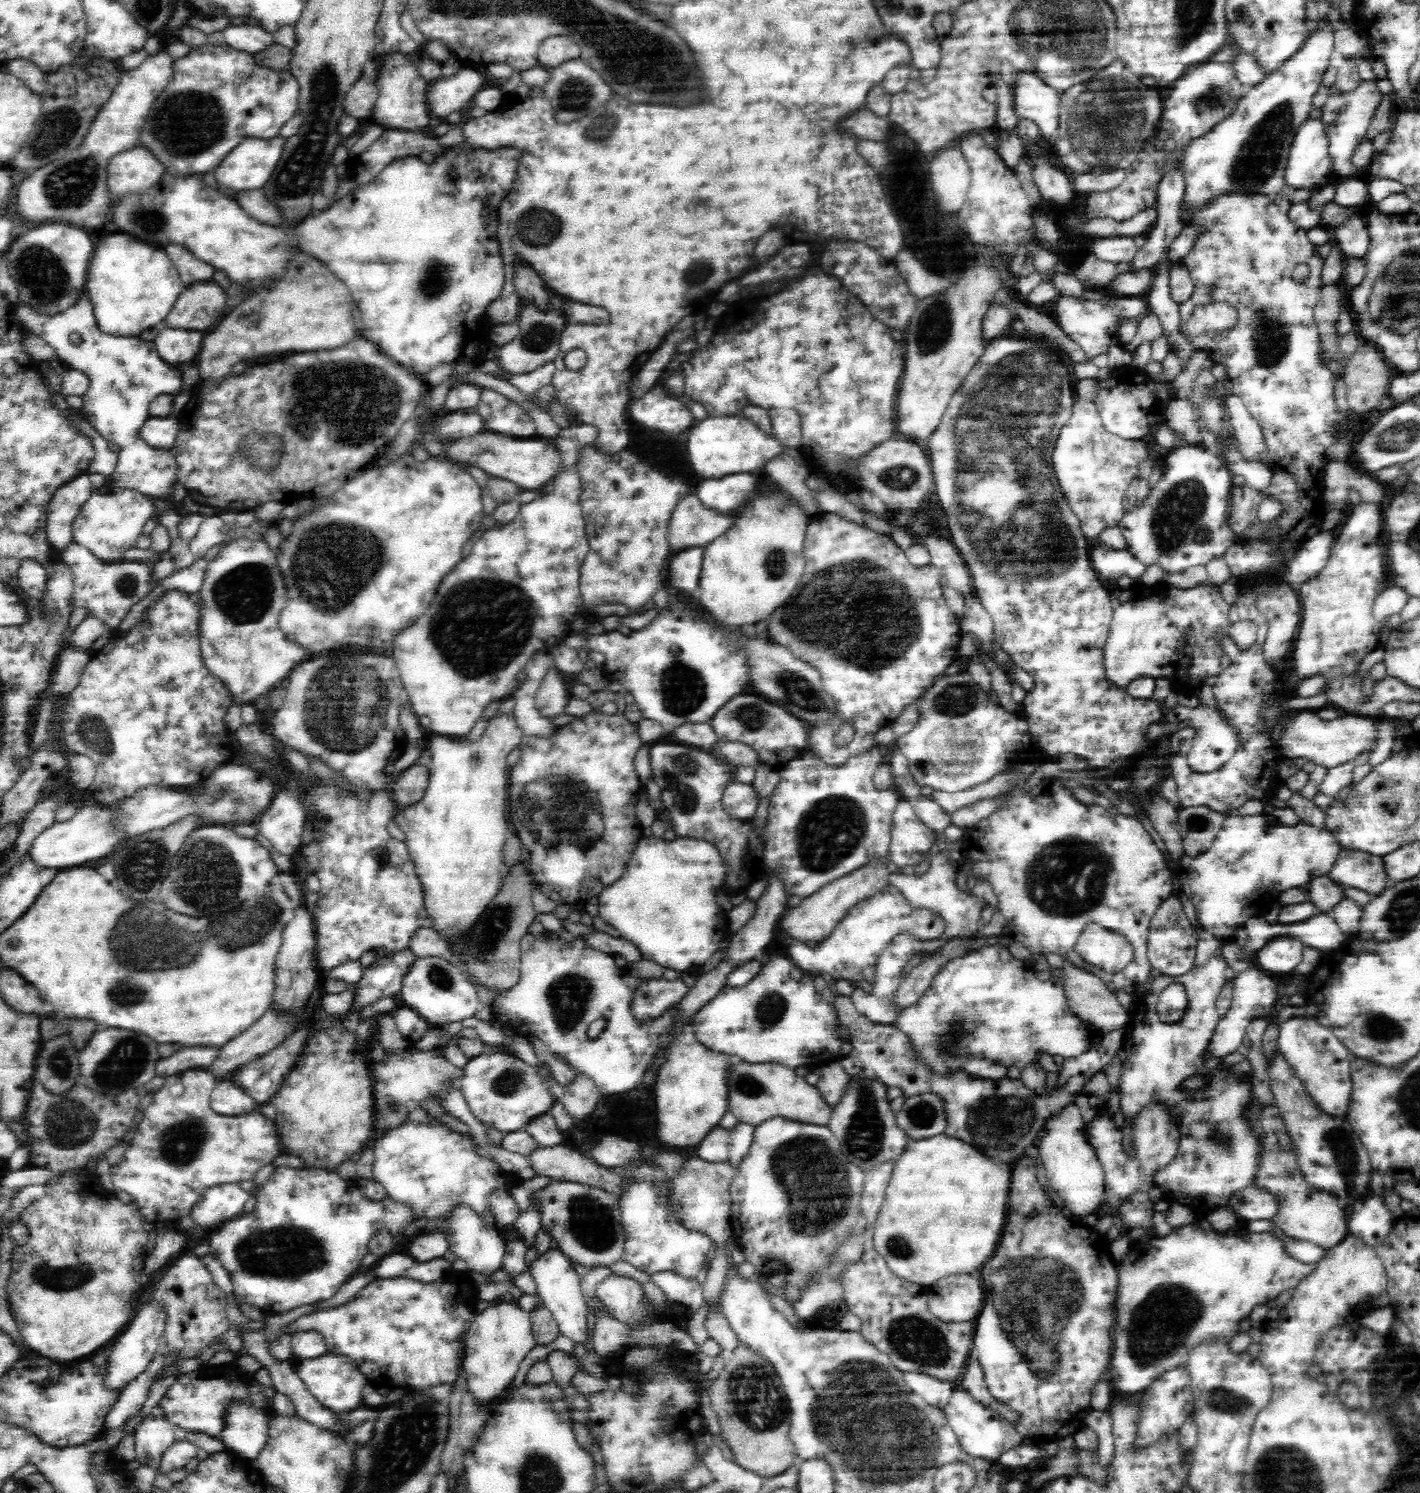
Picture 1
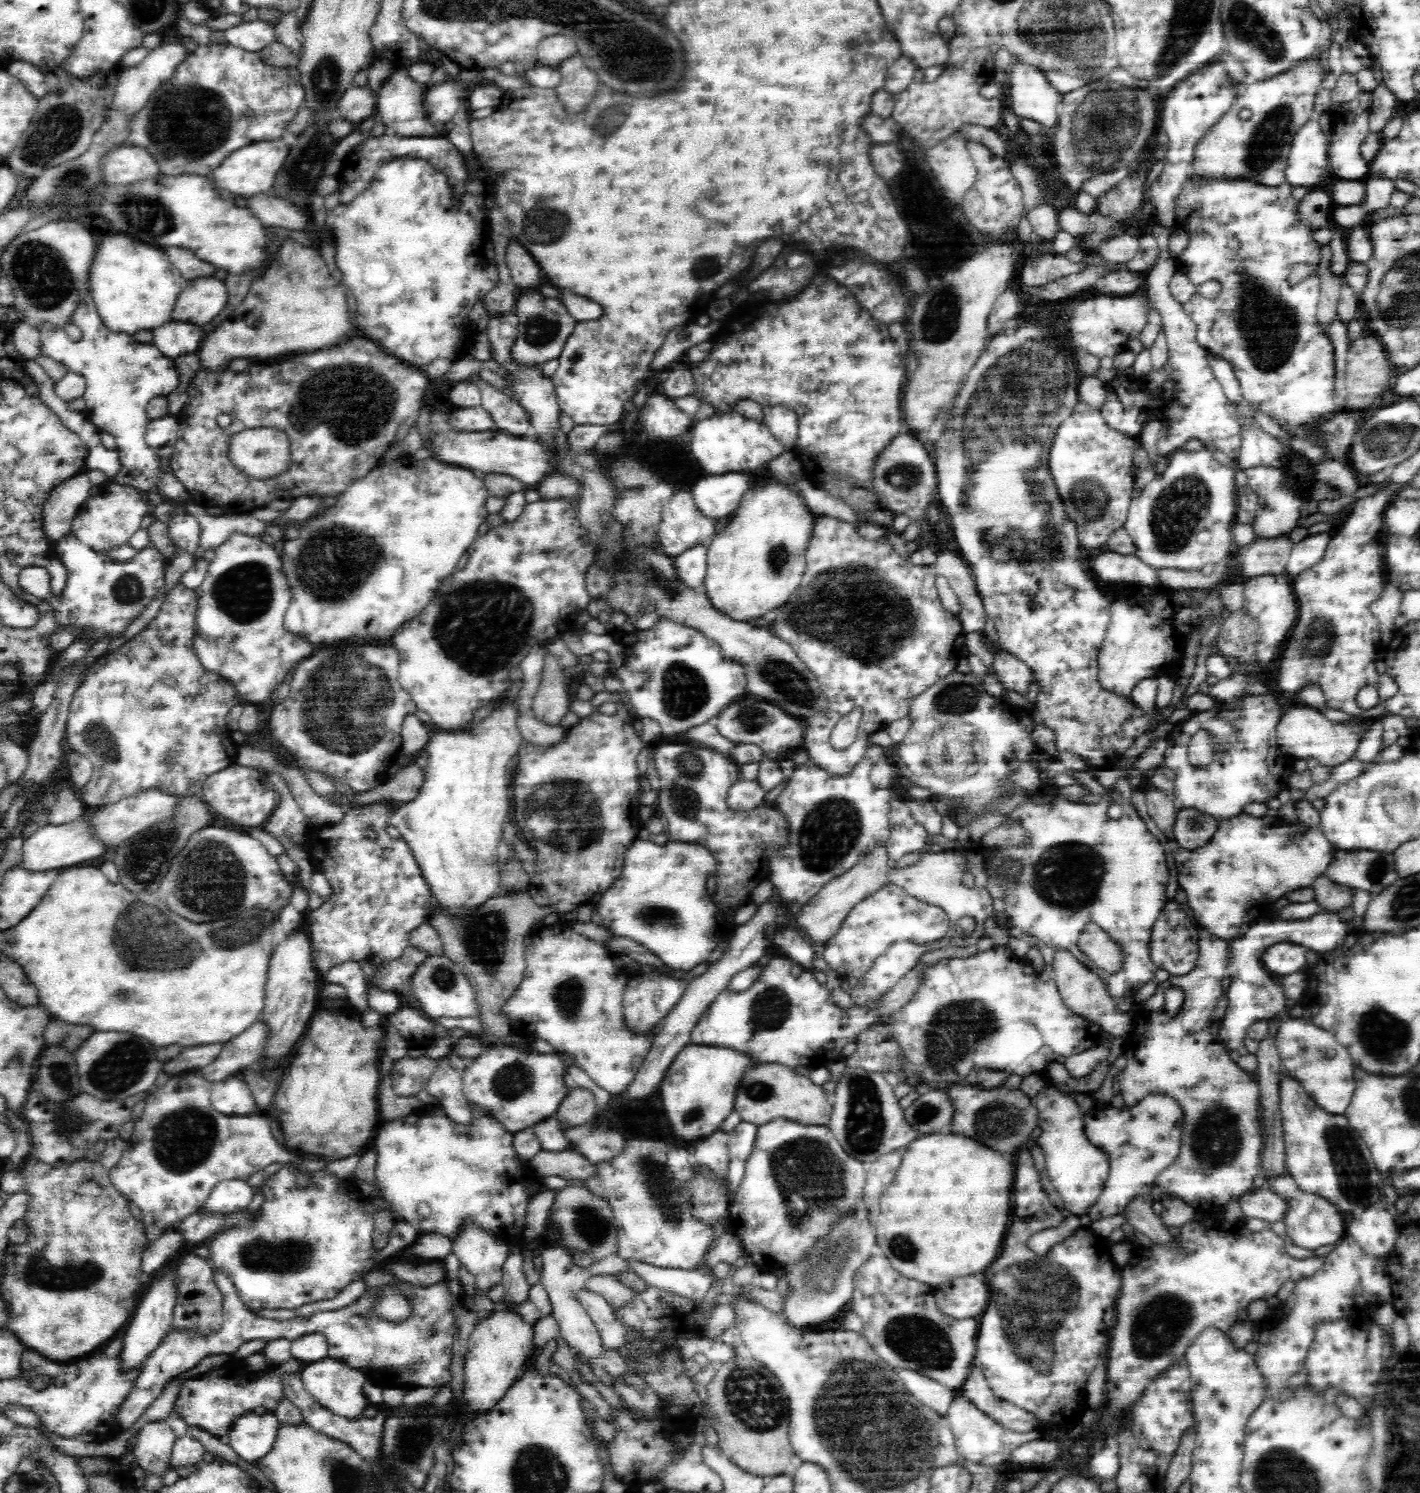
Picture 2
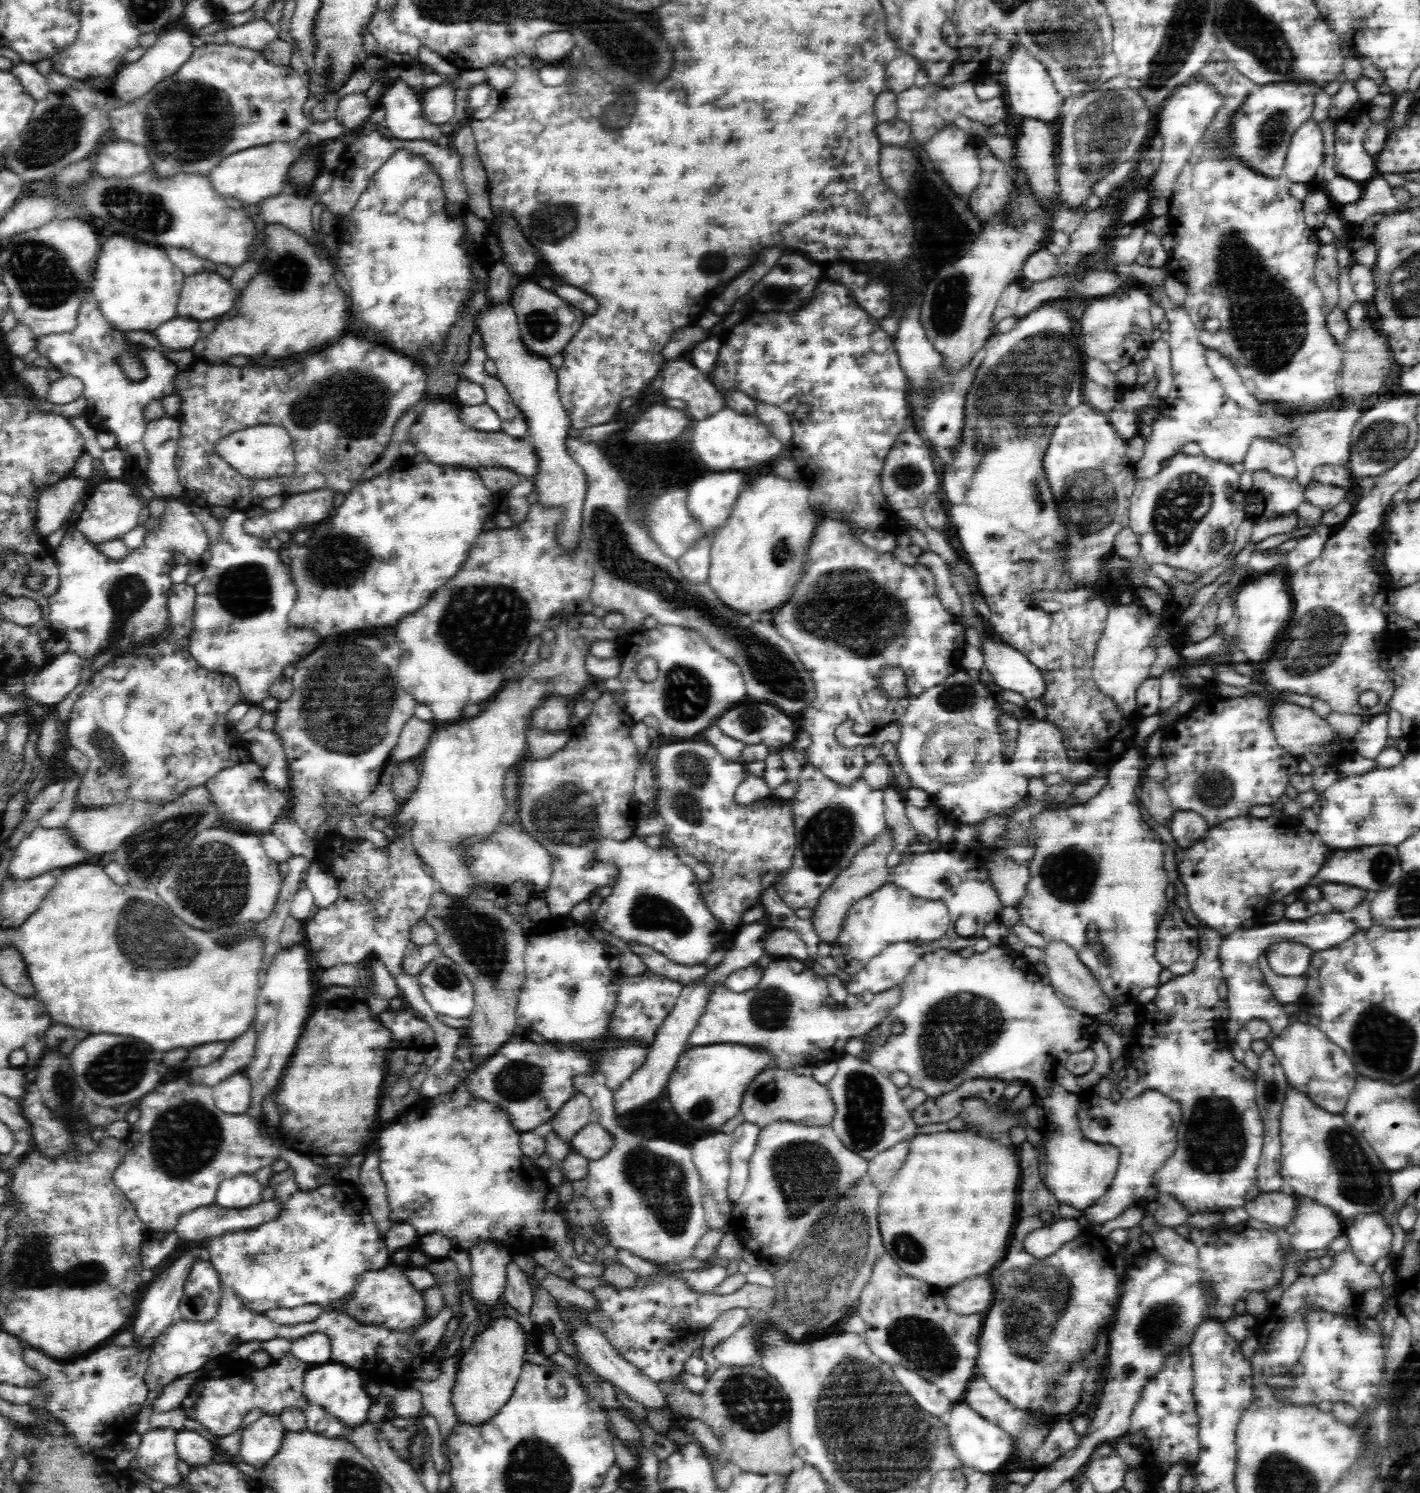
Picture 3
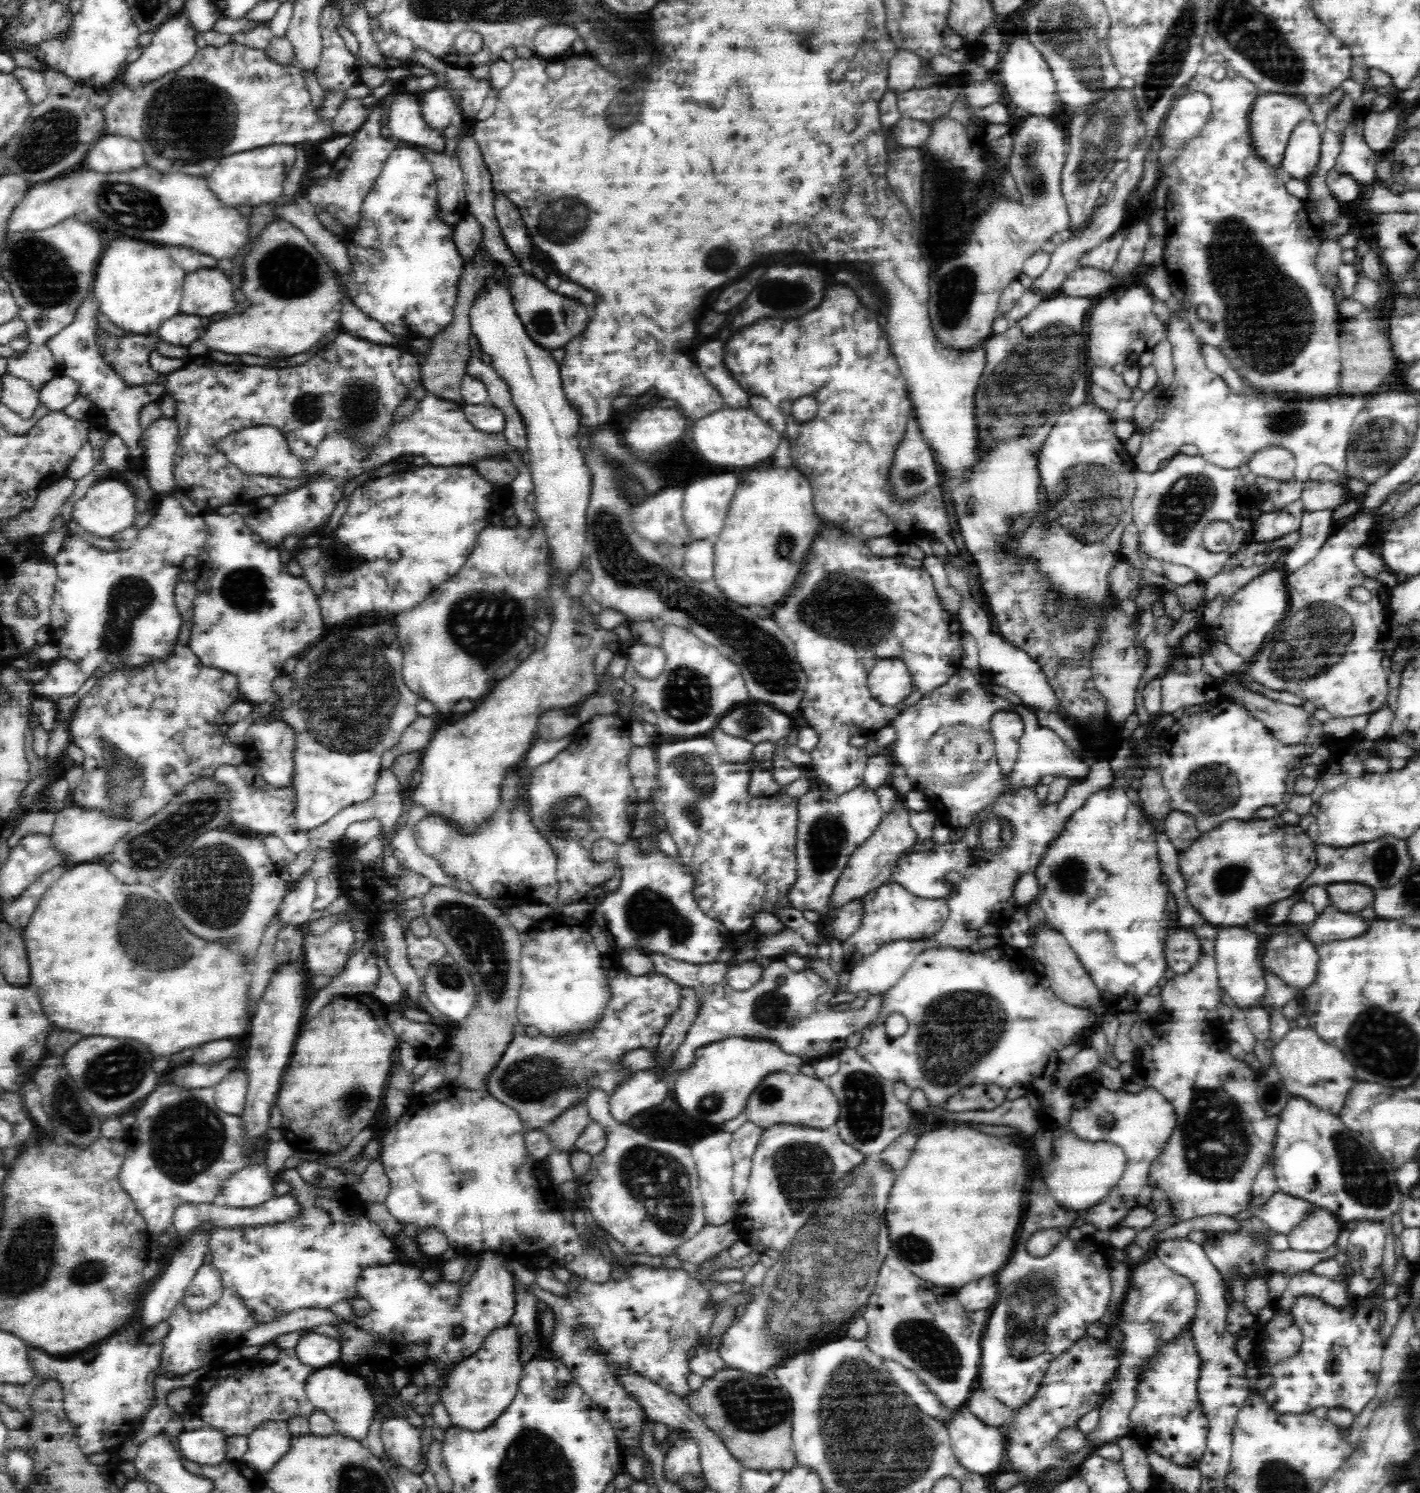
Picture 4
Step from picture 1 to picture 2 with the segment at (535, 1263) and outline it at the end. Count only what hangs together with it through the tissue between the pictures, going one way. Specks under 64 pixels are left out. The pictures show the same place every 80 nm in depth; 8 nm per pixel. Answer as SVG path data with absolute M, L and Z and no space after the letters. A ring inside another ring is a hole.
M547 1247L540 1253L542 1256L542 1268L538 1272L539 1282L548 1294L550 1305L552 1306L552 1312L550 1314L557 1320L561 1335L568 1343L568 1346L571 1346L574 1351L582 1352L590 1362L602 1364L612 1378L625 1376L628 1384L635 1386L635 1388L645 1388L646 1382L640 1377L640 1372L632 1372L626 1366L623 1357L618 1351L604 1351L604 1347L600 1345L600 1335L598 1335L596 1325L592 1322L588 1312L581 1306L581 1303L578 1302L578 1293L584 1288L587 1278L598 1275L620 1276L625 1272L635 1273L635 1270L629 1265L629 1262L616 1254L607 1256L597 1263L585 1263L584 1267L580 1268L574 1255L566 1252L564 1247Z

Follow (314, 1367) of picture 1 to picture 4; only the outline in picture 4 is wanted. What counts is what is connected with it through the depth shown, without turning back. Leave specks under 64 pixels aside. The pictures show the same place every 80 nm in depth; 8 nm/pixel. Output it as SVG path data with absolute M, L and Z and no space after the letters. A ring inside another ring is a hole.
M341 1364L314 1369L306 1378L304 1390L314 1408L325 1412L335 1424L336 1432L347 1438L362 1441L366 1438L368 1426L372 1424L374 1412L374 1395L370 1383L363 1373L356 1373Z

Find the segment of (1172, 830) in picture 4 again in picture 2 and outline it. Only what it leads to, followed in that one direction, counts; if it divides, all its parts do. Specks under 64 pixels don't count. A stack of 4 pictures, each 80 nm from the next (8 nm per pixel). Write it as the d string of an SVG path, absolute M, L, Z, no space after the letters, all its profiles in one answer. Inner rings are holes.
M1198 809L1177 811L1174 826L1175 841L1187 851L1206 845L1218 830L1219 822Z

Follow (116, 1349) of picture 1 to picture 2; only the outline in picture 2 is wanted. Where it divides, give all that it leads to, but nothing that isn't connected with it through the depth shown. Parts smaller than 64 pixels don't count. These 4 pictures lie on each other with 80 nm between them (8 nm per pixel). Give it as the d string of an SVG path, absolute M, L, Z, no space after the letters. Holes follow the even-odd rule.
M168 1274L168 1276L164 1276L160 1282L156 1282L156 1284L150 1288L150 1292L148 1292L146 1298L138 1304L138 1310L136 1310L132 1318L128 1320L124 1331L121 1333L122 1348L119 1353L124 1369L142 1368L145 1360L155 1351L155 1348L170 1331L172 1312L177 1302L174 1276L176 1276L176 1274Z

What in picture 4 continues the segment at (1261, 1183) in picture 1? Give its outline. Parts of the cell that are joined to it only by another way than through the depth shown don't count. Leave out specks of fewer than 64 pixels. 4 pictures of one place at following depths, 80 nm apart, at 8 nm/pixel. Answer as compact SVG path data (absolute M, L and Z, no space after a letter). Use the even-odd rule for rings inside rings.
M1313 1206L1304 1221L1289 1234L1289 1248L1300 1252L1322 1252L1334 1245L1345 1226L1329 1210Z

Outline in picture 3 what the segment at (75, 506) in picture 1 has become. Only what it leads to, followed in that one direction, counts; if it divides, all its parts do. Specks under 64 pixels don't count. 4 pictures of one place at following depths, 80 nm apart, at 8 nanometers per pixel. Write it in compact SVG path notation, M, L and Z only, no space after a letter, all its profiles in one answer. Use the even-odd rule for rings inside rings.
M68 476L48 487L39 496L36 532L44 538L70 524L69 516L74 505L85 495L91 483L76 476Z

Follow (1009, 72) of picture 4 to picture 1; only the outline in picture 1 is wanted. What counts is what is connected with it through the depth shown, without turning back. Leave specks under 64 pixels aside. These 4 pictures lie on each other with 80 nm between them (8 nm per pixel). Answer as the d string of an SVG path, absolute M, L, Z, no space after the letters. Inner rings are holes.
M1022 72L1014 86L1016 116L1036 123L1041 138L1056 138L1059 130L1060 92L1046 86L1038 76Z

